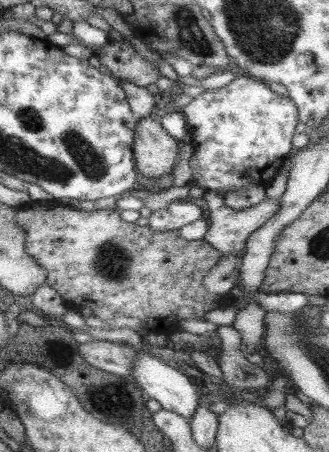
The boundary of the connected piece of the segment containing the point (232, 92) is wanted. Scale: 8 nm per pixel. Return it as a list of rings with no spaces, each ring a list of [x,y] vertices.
[[[249,75],[236,76],[226,86],[219,88],[218,90],[207,90],[198,94],[193,98],[189,104],[183,107],[182,113],[186,120],[190,132],[191,148],[194,151],[194,162],[189,164],[192,169],[192,176],[190,185],[195,185],[202,188],[204,191],[212,192],[213,190],[220,190],[220,192],[230,192],[231,190],[240,190],[244,186],[249,184],[267,184],[272,177],[279,173],[279,168],[283,161],[292,153],[293,149],[290,145],[292,135],[295,134],[294,127],[298,124],[297,109],[296,106],[290,101],[287,96],[278,96],[265,84],[263,81],[255,80]]]

